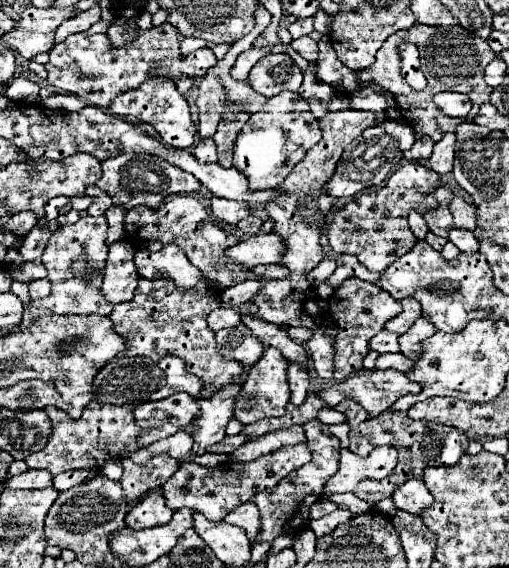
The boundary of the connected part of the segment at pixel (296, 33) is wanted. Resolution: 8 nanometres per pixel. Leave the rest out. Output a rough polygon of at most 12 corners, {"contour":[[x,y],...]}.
{"contour":[[296,19],[288,27],[294,39],[314,31],[312,19]]}

